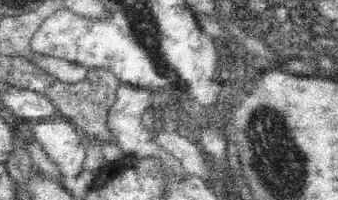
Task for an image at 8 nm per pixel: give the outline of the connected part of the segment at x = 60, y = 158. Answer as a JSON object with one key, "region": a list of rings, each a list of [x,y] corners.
{"region":[[[51,118],[31,123],[25,121],[31,137],[36,140],[46,156],[60,169],[60,173],[71,181],[84,168],[86,149],[77,130],[68,119]]]}

